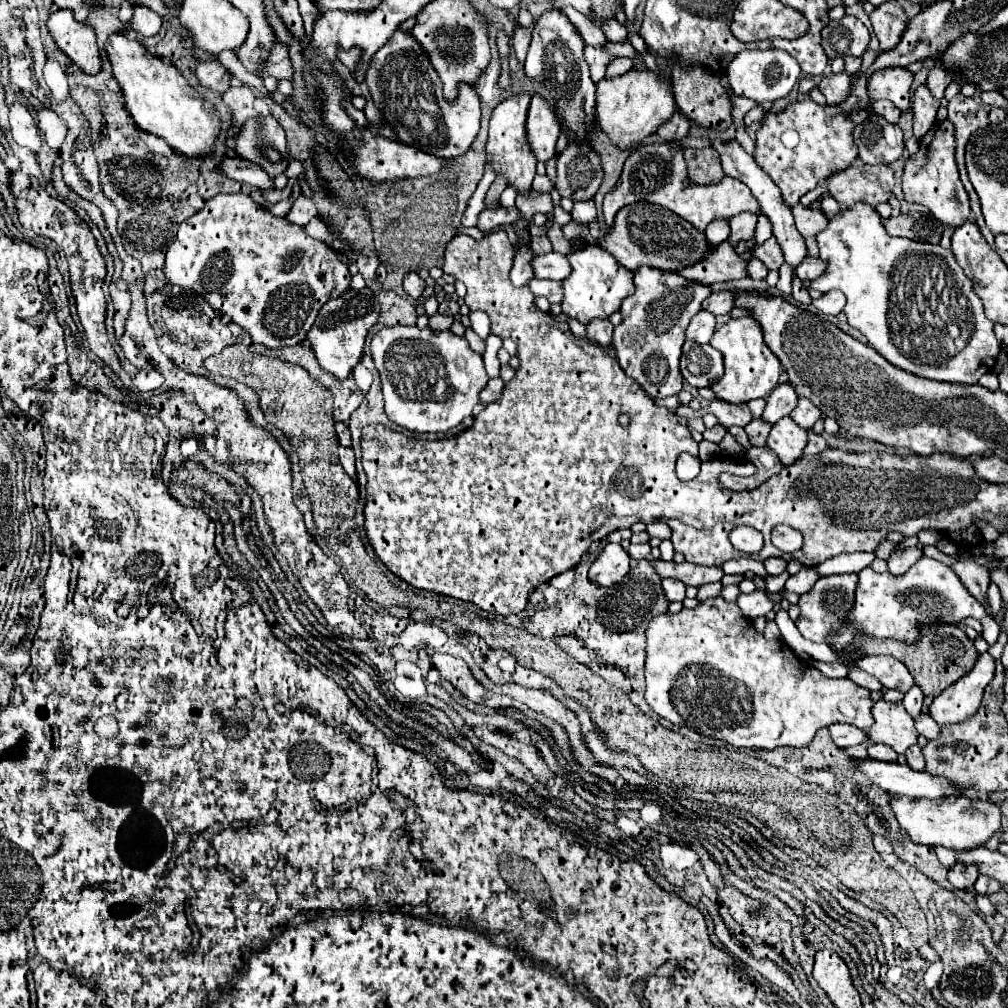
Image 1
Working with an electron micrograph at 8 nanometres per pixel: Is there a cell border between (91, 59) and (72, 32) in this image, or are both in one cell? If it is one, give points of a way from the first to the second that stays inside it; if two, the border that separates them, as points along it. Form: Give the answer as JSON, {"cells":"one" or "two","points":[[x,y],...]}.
{"cells":"one","points":[[80,46]]}

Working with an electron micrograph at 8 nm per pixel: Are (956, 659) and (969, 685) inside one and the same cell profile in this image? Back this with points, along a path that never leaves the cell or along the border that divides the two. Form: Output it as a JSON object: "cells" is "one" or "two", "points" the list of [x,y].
{"cells":"two","points":[[935,697],[938,697],[945,691],[951,683],[955,683],[955,681],[967,675],[975,666],[980,655]]}

